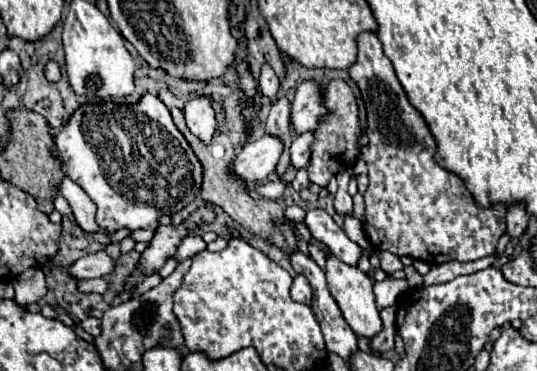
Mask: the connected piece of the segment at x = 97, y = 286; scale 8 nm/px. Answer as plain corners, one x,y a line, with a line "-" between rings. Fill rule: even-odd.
87,279
87,281
79,281
79,291
83,293
105,293
109,289
109,279

